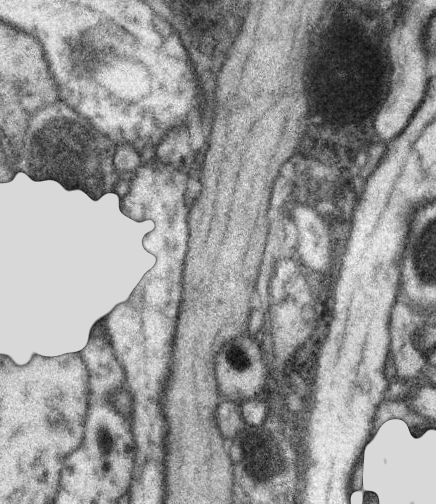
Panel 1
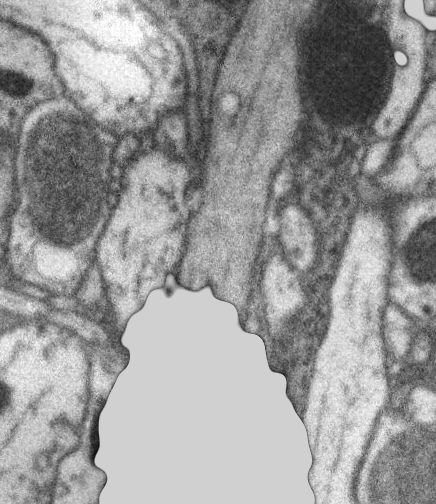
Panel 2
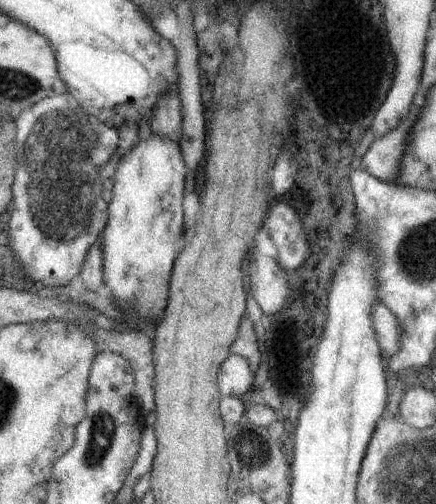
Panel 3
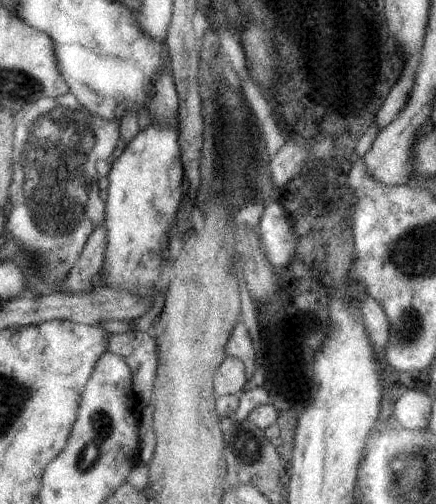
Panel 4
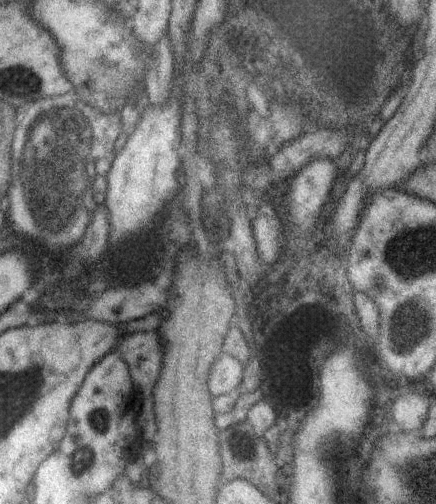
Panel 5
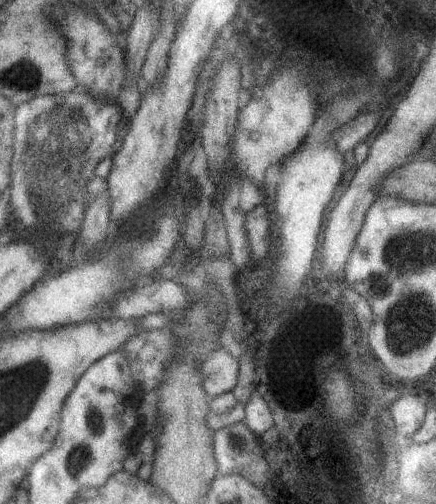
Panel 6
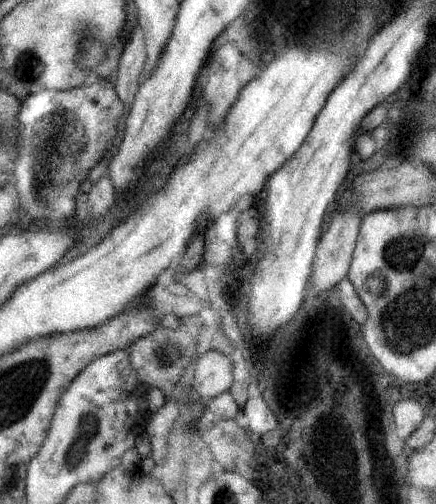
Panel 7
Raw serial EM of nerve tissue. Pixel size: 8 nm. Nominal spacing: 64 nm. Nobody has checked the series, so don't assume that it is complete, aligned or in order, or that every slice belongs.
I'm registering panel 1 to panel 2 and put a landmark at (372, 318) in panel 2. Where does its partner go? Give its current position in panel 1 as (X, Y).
(372, 318)

